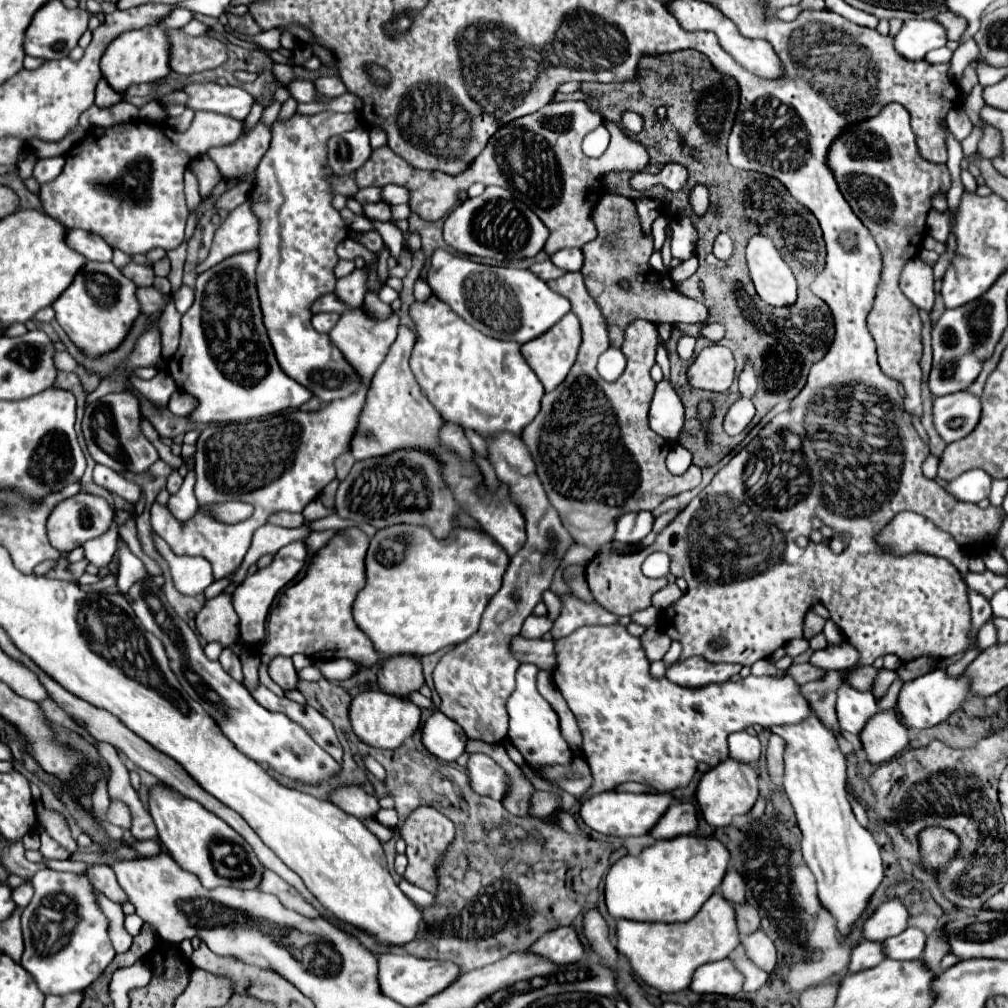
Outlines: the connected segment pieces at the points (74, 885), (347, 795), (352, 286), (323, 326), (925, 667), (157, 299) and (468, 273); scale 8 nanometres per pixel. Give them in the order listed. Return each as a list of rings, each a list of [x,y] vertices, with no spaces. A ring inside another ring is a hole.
[[[41,869],[33,875],[31,883],[35,895],[21,915],[25,939],[23,969],[31,973],[43,995],[67,995],[87,989],[115,957],[107,937],[107,919],[95,905],[89,879],[77,873]]]
[[[339,787],[333,795],[331,801],[341,807],[345,813],[357,817],[357,819],[367,819],[375,817],[379,811],[379,799],[375,795],[365,793],[361,787]]]
[[[367,267],[355,269],[353,273],[349,273],[347,277],[337,281],[335,295],[341,301],[347,301],[349,305],[361,305],[365,293],[367,293],[367,279],[369,279],[369,269]]]
[[[317,313],[317,315],[313,315],[313,319],[311,319],[313,327],[315,327],[319,333],[329,333],[329,331],[335,327],[337,321],[339,321],[339,313]]]
[[[921,657],[919,661],[903,663],[903,665],[897,669],[897,673],[899,673],[899,677],[901,677],[903,681],[911,681],[911,679],[915,679],[915,677],[919,677],[919,675],[925,675],[925,673],[933,671],[935,665],[937,665],[935,661],[927,661],[927,657]]]
[[[139,287],[137,299],[139,299],[139,305],[141,305],[141,313],[147,315],[147,317],[155,315],[157,311],[161,311],[169,303],[169,299],[155,287]]]
[[[437,249],[431,257],[427,283],[471,327],[505,341],[527,343],[551,329],[571,309],[563,295],[551,291],[545,281],[539,281],[527,269],[481,265],[443,249]]]

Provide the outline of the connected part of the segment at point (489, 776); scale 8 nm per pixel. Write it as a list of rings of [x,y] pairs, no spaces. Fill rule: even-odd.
[[[485,753],[471,755],[467,771],[469,771],[471,787],[479,795],[503,801],[503,797],[509,791],[511,779],[507,777],[505,769],[501,769],[489,755],[485,755]]]

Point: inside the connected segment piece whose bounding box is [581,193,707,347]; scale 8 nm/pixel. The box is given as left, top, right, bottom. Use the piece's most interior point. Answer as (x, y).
(621, 250)

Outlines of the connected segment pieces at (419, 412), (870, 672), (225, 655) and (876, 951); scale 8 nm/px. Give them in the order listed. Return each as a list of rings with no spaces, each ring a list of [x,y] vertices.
[[[399,325],[397,339],[389,347],[385,361],[381,363],[381,367],[371,379],[367,401],[363,405],[363,411],[357,421],[357,429],[349,443],[349,455],[353,455],[357,461],[389,453],[391,449],[405,449],[405,447],[435,449],[437,447],[437,431],[443,423],[443,417],[421,393],[409,369],[409,355],[413,345],[415,345],[415,333],[405,325]]]
[[[857,665],[855,669],[845,671],[845,681],[859,691],[869,691],[875,675],[877,675],[877,671],[873,665]]]
[[[223,649],[221,657],[219,657],[219,663],[223,665],[223,669],[225,669],[227,673],[231,673],[231,677],[235,677],[237,681],[243,681],[243,673],[241,673],[239,657],[237,657],[231,649]]]
[[[863,941],[851,949],[851,963],[849,973],[859,973],[863,969],[871,969],[883,961],[883,947],[881,943]]]

